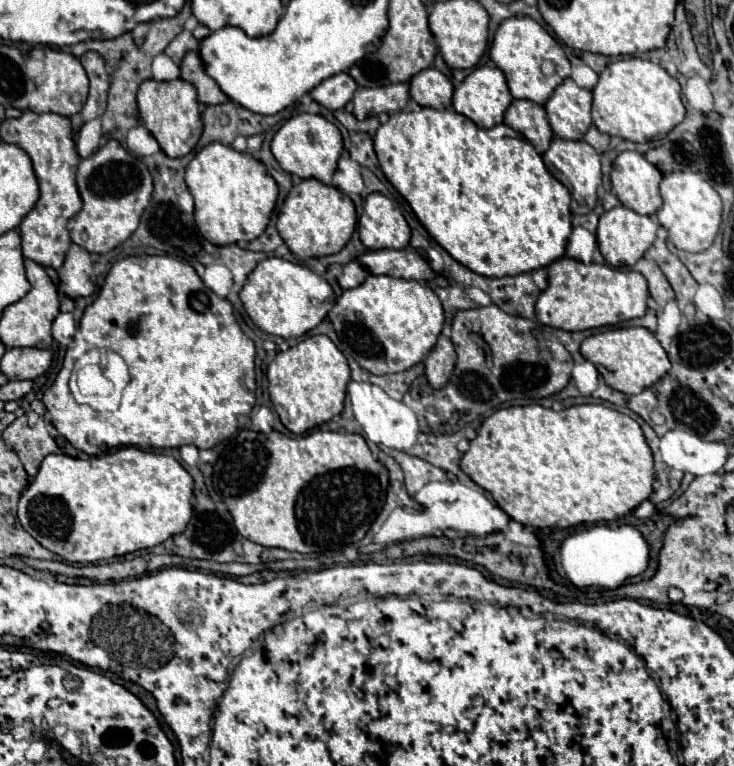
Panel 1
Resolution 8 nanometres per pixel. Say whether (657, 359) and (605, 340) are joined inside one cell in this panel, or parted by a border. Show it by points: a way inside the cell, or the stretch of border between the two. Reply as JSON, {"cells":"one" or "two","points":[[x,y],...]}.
{"cells":"one","points":[[628,355]]}

